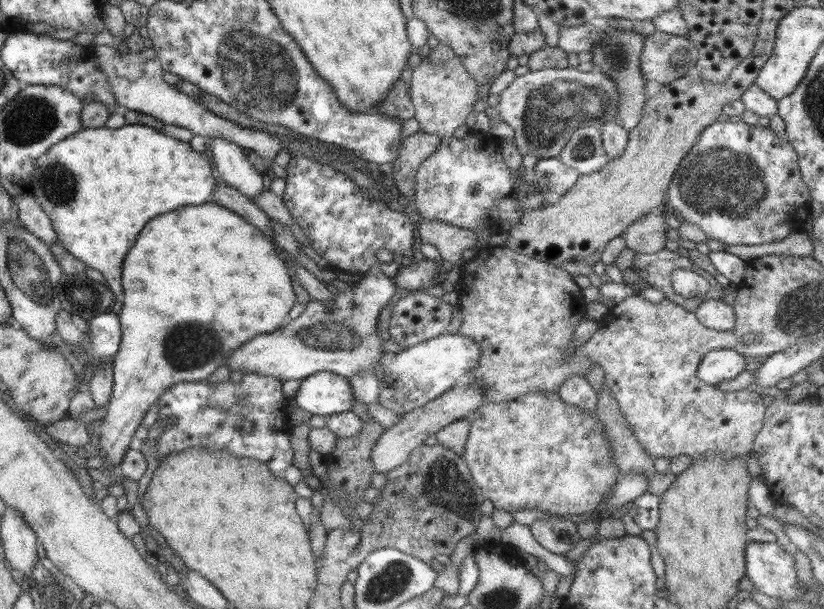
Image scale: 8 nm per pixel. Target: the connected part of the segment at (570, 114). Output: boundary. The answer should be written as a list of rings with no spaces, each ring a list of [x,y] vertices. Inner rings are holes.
[[[569,66],[564,69],[535,69],[521,76],[515,76],[511,84],[498,94],[498,97],[496,108],[499,117],[511,127],[512,140],[517,151],[521,156],[529,154],[535,156],[537,160],[557,157],[571,133],[579,127],[593,123],[599,126],[614,120],[615,114],[618,113],[616,106],[619,101],[619,94],[613,80],[609,80],[605,74],[601,74],[598,70],[582,72]]]

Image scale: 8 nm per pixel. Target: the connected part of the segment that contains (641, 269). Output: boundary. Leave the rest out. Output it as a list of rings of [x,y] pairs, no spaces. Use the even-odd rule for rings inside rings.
[[[663,248],[653,254],[635,253],[631,270],[637,272],[639,278],[660,290],[665,299],[681,307],[681,302],[685,302],[681,296],[673,290],[670,282],[670,274],[673,270],[682,268],[685,270],[697,270],[691,261],[676,251]]]

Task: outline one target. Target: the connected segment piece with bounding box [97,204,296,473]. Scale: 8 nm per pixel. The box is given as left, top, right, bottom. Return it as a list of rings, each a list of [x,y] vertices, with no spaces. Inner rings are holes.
[[[217,204],[183,206],[151,218],[131,250],[126,252],[121,266],[124,298],[118,319],[122,334],[111,363],[113,390],[97,437],[102,468],[114,473],[143,415],[161,393],[178,382],[206,380],[237,346],[251,340],[255,334],[281,328],[296,302],[287,270],[275,256],[273,246],[257,228],[251,228],[251,224]]]

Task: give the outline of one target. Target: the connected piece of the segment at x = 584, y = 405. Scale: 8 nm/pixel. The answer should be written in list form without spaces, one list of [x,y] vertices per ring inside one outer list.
[[[573,376],[572,378],[567,378],[564,382],[557,389],[559,398],[567,404],[575,405],[585,415],[595,413],[595,407],[597,407],[596,393],[591,389],[585,378]]]

